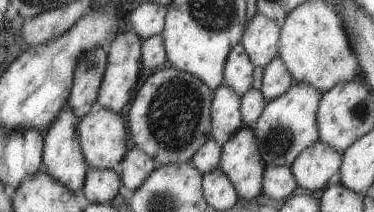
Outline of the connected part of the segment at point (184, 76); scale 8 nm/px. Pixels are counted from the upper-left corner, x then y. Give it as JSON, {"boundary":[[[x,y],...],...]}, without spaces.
{"boundary":[[[173,67],[159,69],[151,74],[135,94],[129,110],[129,132],[135,146],[121,159],[119,174],[123,186],[136,191],[143,181],[161,164],[191,161],[197,149],[212,136],[211,105],[214,90],[209,88],[198,76],[177,70]]]}

